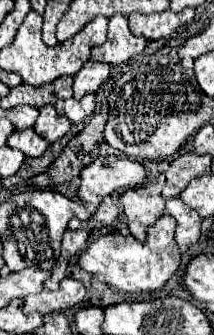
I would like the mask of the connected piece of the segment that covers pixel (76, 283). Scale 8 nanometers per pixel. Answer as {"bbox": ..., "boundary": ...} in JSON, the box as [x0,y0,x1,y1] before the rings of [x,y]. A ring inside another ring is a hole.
{"bbox":[24,278,86,314],"boundary":[[[64,278],[60,284],[60,290],[50,292],[50,290],[42,290],[40,294],[34,296],[26,296],[24,298],[24,312],[32,314],[52,314],[52,312],[64,312],[68,308],[74,308],[76,304],[80,304],[84,300],[86,288],[80,280],[74,278]]]}

